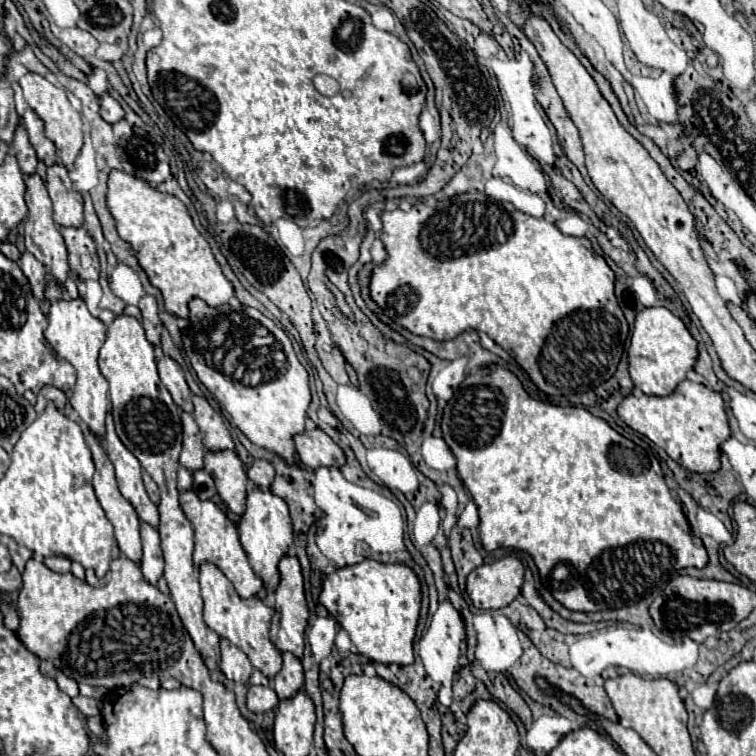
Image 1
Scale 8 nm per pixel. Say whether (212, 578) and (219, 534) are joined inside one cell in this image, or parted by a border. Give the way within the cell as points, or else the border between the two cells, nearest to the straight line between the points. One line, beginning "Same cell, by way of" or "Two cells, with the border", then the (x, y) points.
Two cells, with the border (195, 566), (201, 565), (205, 561), (214, 563), (230, 579), (240, 597), (247, 599), (256, 596)

